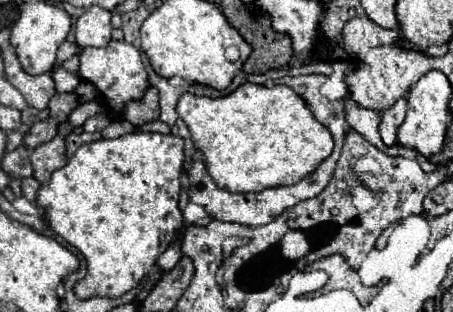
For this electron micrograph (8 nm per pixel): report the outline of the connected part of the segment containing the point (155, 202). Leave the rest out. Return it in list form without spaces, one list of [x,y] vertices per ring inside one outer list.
[[[132,132],[114,140],[82,144],[68,164],[56,170],[50,182],[38,190],[36,202],[46,210],[50,228],[78,248],[86,258],[88,276],[76,284],[76,296],[124,296],[148,276],[160,254],[180,238],[184,230],[184,216],[178,208],[178,200],[184,158],[184,140],[180,136]]]

